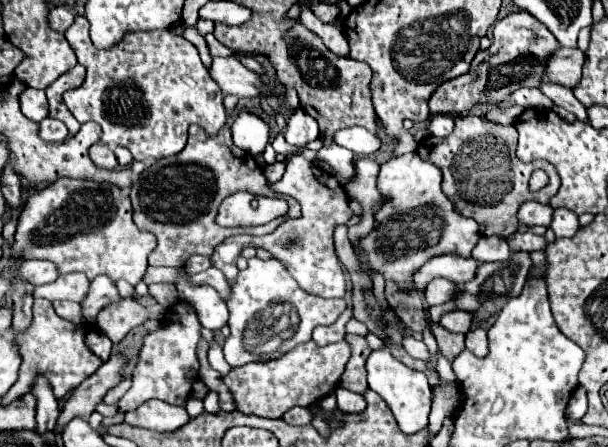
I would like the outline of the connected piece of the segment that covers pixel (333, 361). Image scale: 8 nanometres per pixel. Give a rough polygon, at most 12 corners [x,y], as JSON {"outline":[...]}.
{"outline":[[310,340],[222,376],[236,410],[282,418],[334,392],[350,348]]}

